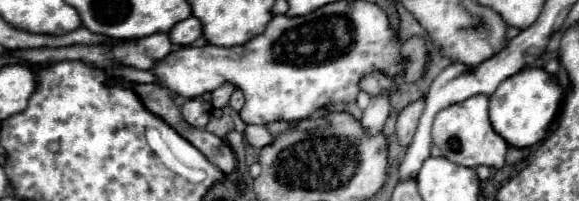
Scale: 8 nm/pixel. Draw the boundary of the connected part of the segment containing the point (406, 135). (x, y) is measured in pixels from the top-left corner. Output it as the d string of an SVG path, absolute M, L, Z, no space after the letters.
M417 100L417 102L411 102L397 118L397 124L395 124L395 134L397 134L397 140L401 146L409 146L411 140L413 140L413 134L415 134L415 128L417 128L417 122L419 122L419 116L423 112L423 106L425 106L425 100Z

